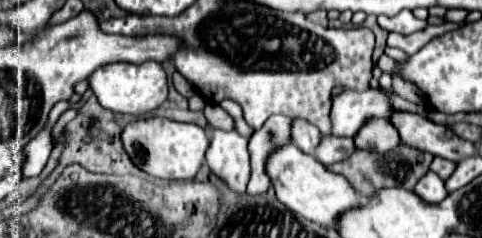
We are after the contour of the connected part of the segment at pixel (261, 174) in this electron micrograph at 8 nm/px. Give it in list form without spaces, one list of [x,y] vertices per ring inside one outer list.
[[[271,116],[259,130],[249,138],[251,154],[251,180],[247,186],[249,194],[261,194],[269,188],[271,178],[267,174],[269,156],[291,142],[291,122],[287,116]]]

